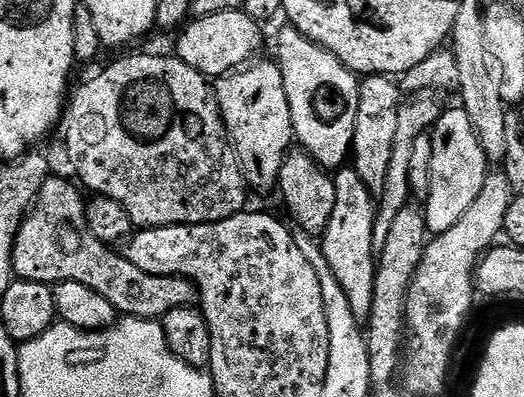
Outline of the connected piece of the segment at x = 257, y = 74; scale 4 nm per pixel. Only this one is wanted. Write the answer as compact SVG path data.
M270 59L253 64L217 77L216 95L226 123L226 135L238 155L238 167L247 185L251 189L273 189L280 166L295 143L292 110L288 110L288 94L284 94L284 78L277 63Z

